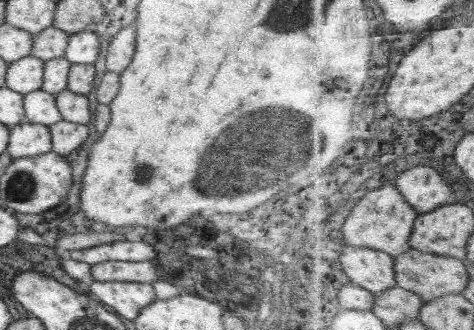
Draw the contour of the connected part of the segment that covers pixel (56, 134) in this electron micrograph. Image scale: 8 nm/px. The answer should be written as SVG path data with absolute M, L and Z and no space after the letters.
M59 121L49 126L51 134L51 151L64 157L70 151L78 149L88 138L87 125L80 125L69 121Z

